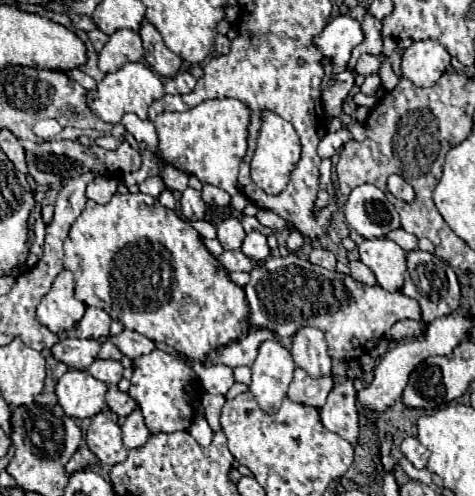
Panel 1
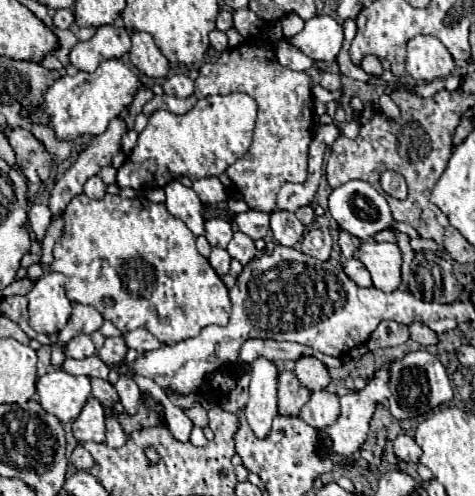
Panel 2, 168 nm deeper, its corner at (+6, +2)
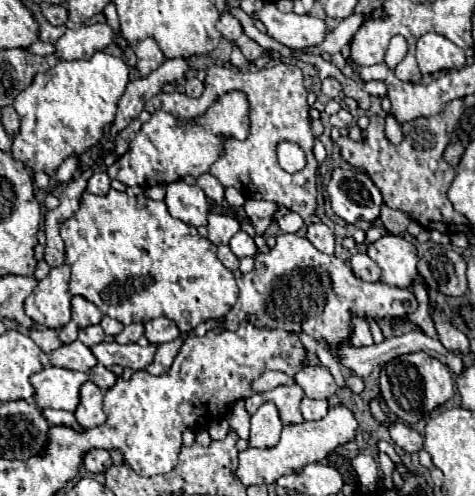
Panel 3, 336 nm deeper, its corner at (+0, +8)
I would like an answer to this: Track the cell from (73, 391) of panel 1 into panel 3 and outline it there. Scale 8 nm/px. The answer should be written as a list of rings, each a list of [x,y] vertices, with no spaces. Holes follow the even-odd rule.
[[[43,368],[39,374],[31,376],[35,388],[35,402],[41,408],[75,412],[79,404],[79,388],[89,380],[85,372],[73,372],[67,368]]]

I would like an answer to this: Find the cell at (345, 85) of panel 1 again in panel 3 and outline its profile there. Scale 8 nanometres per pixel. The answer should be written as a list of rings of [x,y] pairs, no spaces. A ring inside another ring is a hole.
[[[325,78],[325,80],[321,82],[321,92],[323,92],[325,96],[329,96],[329,98],[337,98],[337,96],[341,94],[341,84],[339,84],[339,80],[337,80],[337,78]]]

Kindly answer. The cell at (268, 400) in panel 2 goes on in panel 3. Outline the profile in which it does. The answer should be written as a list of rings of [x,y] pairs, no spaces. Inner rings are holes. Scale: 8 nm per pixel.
[[[265,402],[259,410],[251,416],[251,438],[249,446],[253,448],[271,448],[279,442],[283,422],[279,420],[279,410],[275,404]]]

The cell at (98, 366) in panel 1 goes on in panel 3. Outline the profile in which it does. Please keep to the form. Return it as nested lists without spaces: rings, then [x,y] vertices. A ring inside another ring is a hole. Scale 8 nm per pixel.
[[[79,340],[51,352],[51,362],[53,362],[53,366],[61,366],[61,368],[69,368],[69,370],[81,370],[81,372],[89,372],[93,366],[99,364],[95,360],[95,354],[91,352],[91,348],[83,346]]]

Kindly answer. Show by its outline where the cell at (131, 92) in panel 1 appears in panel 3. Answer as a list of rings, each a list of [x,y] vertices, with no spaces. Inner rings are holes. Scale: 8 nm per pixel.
[[[95,52],[91,60],[71,60],[71,62],[61,60],[47,72],[37,74],[33,84],[27,90],[23,90],[13,102],[13,108],[21,116],[21,130],[13,138],[11,156],[23,162],[33,172],[41,170],[51,176],[67,156],[81,154],[93,148],[101,140],[97,138],[97,132],[103,132],[107,126],[111,126],[117,112],[117,102],[123,96],[127,84],[129,84],[129,66],[125,64],[123,58],[115,58],[107,52]]]

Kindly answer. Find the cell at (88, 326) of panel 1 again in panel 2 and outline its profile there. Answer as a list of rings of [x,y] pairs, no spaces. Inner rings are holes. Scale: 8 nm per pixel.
[[[77,302],[73,304],[73,314],[71,314],[67,326],[75,334],[81,334],[81,332],[91,334],[91,332],[99,330],[101,324],[103,324],[103,316],[95,308],[85,306],[85,304],[77,304]]]

